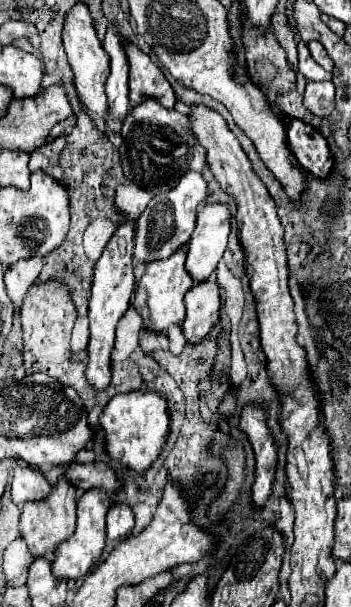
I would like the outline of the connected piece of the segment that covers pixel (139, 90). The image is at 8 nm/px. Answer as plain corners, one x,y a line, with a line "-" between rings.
122,39
122,47
130,65
130,79
128,79
130,105
134,107
134,103
140,103
142,99
152,97
160,105
172,109
176,105
176,95
168,79
164,77
162,69
146,53
142,53
134,43

